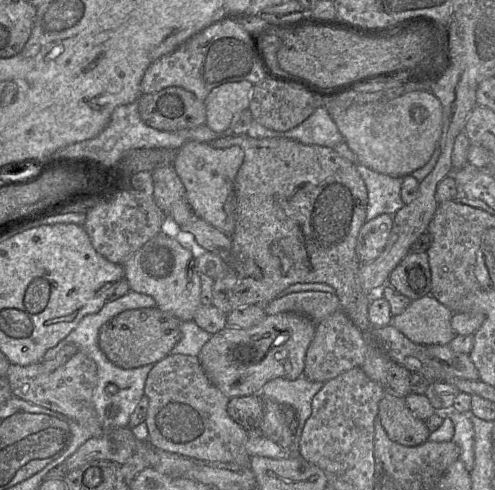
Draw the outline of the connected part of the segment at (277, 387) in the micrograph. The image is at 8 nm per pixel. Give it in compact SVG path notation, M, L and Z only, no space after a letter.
M305 375L295 380L275 378L268 381L259 393L263 399L290 405L298 412L298 428L291 445L291 450L297 455L302 429L312 412L312 399L323 385L322 382L309 380Z

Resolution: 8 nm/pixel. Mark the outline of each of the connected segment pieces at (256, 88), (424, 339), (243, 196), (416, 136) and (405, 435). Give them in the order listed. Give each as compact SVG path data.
M267 78L253 86L248 110L256 123L270 130L284 132L298 126L314 112L314 95L297 85Z
M426 295L412 301L400 315L393 317L392 324L409 340L420 345L448 345L457 335L451 327L453 312L434 296Z
M227 135L215 139L208 144L215 149L226 149L233 146L239 147L244 153L244 160L240 166L233 183L233 191L230 198L224 204L224 210L233 220L233 232L231 238L231 252L229 261L225 261L224 273L214 280L212 305L228 314L233 309L243 308L249 305L267 305L268 302L278 297L281 292L294 284L300 283L325 283L335 290L335 295L340 302L340 310L354 323L362 332L370 332L371 323L368 317L368 306L371 296L363 292L359 283L360 261L356 253L357 238L361 227L367 222L366 210L368 204L368 192L361 177L357 165L339 156L333 148L306 145L287 138L265 138L257 139L247 135Z
M413 91L382 103L340 108L336 101L325 101L325 108L336 124L359 165L379 174L404 178L424 166L438 148L442 134L442 106L430 91Z
M391 391L379 403L378 419L392 441L407 447L423 444L431 434L425 421L412 414L405 398Z

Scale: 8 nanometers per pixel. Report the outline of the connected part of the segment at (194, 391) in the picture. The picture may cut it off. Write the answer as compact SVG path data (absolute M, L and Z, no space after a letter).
M170 353L156 362L145 381L144 396L149 401L144 422L148 427L149 442L154 447L216 466L250 466L251 457L246 451L248 432L228 414L229 398L206 376L198 356Z

